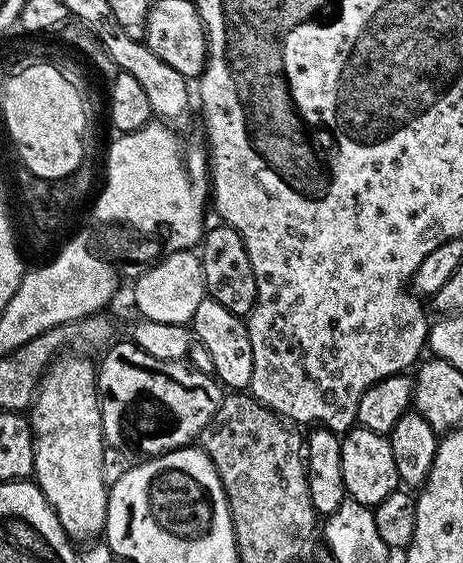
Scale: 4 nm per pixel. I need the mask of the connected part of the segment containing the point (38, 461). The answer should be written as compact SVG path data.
M73 352L54 358L52 364L45 369L41 385L27 414L33 431L32 477L59 516L59 524L73 540L93 540L104 531L109 503L105 480L107 447L101 436L101 405L97 402L97 366L94 359L92 362L89 358L92 357L78 356Z

